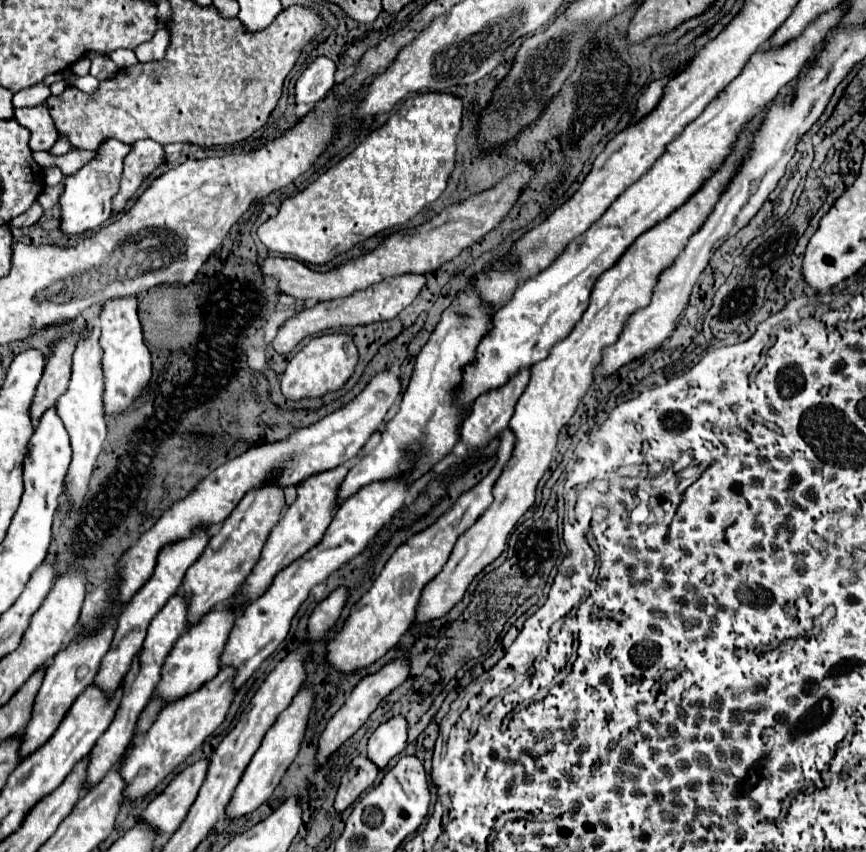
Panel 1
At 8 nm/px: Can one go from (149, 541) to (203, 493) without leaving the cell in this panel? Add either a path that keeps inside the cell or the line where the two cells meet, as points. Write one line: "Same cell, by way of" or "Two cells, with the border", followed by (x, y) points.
Same cell, by way of (177, 520)

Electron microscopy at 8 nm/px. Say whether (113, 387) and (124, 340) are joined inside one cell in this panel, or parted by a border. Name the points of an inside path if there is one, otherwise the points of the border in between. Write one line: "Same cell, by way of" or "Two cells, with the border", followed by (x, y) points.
Same cell, by way of (127, 364)

